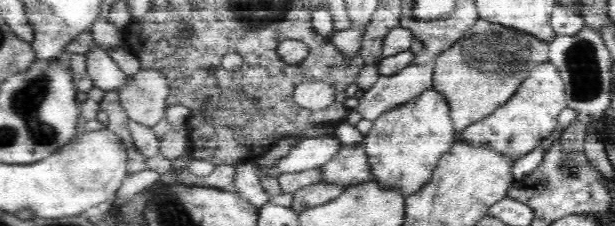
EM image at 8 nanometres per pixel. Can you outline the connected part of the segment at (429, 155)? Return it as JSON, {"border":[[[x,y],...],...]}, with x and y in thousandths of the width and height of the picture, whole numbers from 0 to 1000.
{"border":[[[704,381],[688,394],[680,429],[672,429],[668,442],[657,447],[654,465],[631,482],[608,531],[607,566],[589,628],[602,704],[602,739],[608,757],[608,796],[615,801],[618,819],[652,823],[660,872],[675,858],[701,796],[714,708],[738,646],[743,615],[740,611],[741,580],[738,535],[732,518],[730,447],[719,407]]]}

